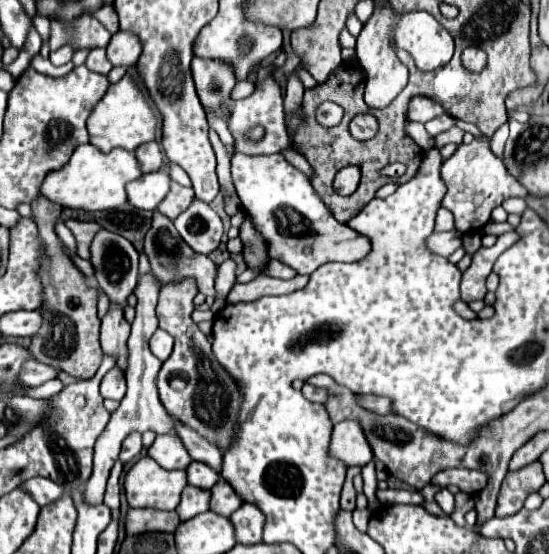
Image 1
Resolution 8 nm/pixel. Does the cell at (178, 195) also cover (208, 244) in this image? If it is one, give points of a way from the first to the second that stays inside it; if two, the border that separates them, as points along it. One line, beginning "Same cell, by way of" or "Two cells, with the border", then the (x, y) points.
Two cells, with the border (173, 222), (177, 217), (179, 217), (181, 213), (183, 213), (183, 211), (186, 211), (192, 205), (192, 202), (195, 198)

